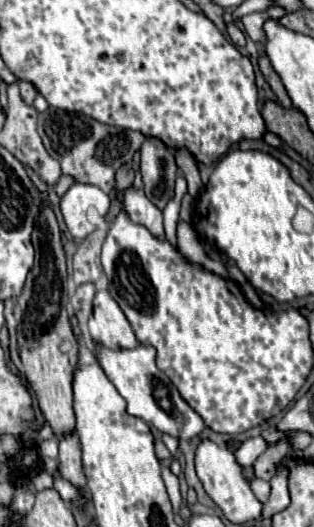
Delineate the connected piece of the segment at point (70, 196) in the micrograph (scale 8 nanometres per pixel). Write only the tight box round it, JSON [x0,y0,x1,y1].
[61,183,109,241]

